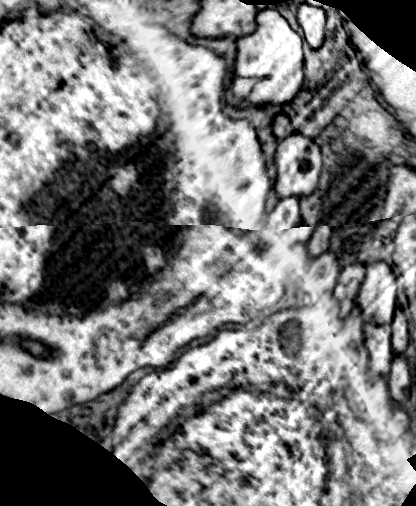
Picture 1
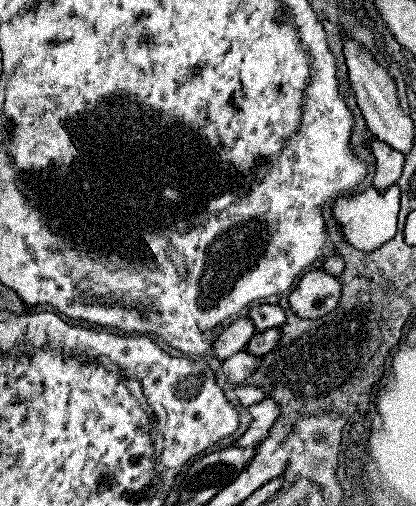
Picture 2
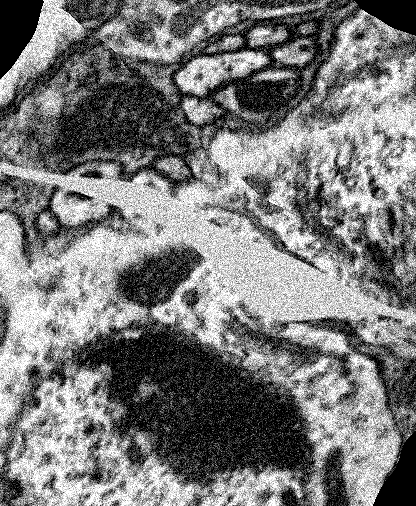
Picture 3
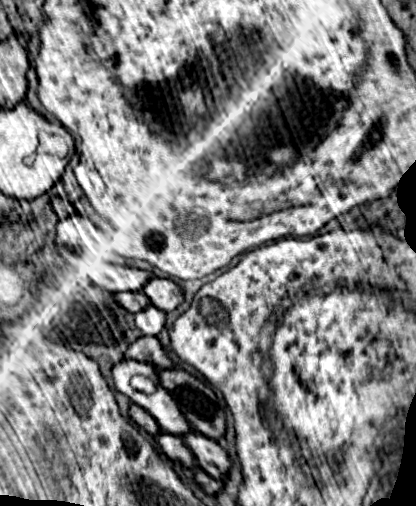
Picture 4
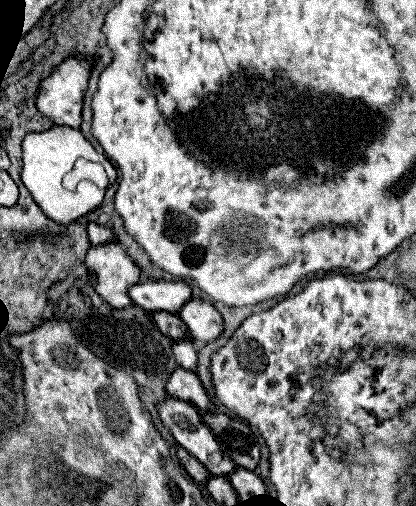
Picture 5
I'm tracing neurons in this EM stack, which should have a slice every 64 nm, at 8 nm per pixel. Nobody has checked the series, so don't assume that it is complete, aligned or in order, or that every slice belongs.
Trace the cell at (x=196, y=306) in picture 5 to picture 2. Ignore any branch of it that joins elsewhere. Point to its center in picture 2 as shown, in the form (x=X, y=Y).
(x=234, y=339)

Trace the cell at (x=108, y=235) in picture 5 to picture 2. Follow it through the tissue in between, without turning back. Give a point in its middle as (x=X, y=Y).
(x=336, y=265)

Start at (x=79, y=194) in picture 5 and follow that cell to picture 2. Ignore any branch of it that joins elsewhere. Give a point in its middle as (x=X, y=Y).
(x=367, y=221)

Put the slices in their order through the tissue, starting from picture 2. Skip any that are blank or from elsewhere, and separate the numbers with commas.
2, 3, 1, 4, 5

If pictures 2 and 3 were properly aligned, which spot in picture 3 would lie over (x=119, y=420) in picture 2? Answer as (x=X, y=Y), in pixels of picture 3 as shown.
(x=317, y=181)

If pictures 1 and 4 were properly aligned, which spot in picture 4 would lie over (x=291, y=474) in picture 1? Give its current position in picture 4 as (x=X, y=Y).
(x=311, y=397)

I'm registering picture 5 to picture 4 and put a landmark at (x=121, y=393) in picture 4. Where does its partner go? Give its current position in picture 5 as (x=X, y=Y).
(x=160, y=431)

